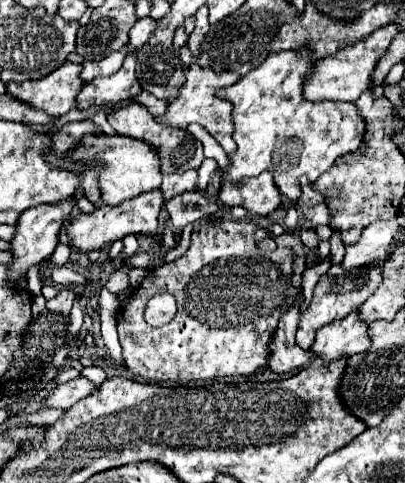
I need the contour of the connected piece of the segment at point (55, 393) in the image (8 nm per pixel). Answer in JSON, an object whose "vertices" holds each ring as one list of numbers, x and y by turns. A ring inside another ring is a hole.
{"vertices":[[79,376,75,380,69,380,61,386,55,386,43,400,45,408,59,408,59,410,69,410,71,404,79,402,81,398,89,396,91,392,95,392,97,386,93,382,89,382,87,378]]}

